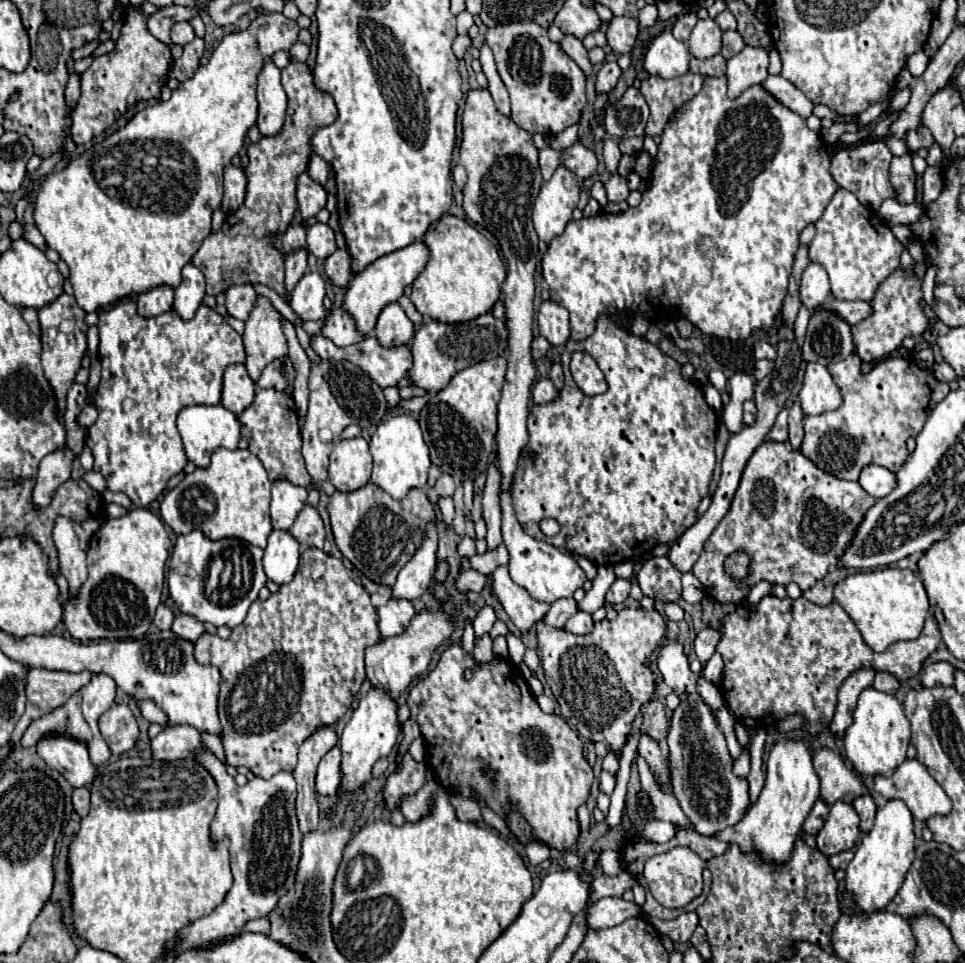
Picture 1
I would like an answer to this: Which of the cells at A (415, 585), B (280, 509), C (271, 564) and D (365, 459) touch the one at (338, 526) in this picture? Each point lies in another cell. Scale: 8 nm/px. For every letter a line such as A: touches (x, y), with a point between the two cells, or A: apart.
A: touches (415, 550)
B: apart
C: apart
D: touches (354, 489)

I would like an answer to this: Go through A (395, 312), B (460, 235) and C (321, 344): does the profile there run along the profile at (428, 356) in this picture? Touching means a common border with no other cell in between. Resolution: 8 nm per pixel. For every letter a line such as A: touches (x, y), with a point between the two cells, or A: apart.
A: touches (413, 336)
B: touches (457, 322)
C: touches (412, 360)

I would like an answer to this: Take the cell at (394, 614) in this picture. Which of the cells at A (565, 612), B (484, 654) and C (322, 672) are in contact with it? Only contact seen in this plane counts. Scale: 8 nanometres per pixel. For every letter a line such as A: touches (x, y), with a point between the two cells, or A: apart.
A: apart
B: apart
C: touches (377, 623)

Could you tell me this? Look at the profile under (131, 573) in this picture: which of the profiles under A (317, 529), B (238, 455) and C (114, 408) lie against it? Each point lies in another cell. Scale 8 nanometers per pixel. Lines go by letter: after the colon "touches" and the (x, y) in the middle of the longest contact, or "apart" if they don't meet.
A: apart
B: touches (162, 520)
C: touches (140, 507)

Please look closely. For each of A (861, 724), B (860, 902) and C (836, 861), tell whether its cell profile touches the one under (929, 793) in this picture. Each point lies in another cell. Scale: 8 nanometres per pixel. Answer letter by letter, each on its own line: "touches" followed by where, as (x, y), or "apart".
A: touches (892, 771)
B: touches (904, 804)
C: apart

